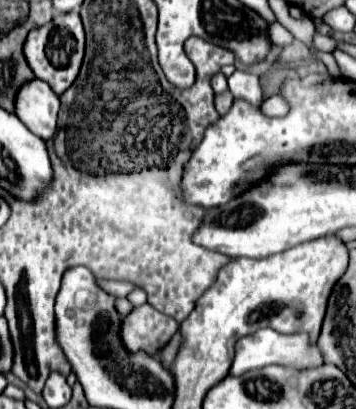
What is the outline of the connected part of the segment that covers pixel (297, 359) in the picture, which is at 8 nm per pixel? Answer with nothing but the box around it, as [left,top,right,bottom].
[231,328,323,376]

